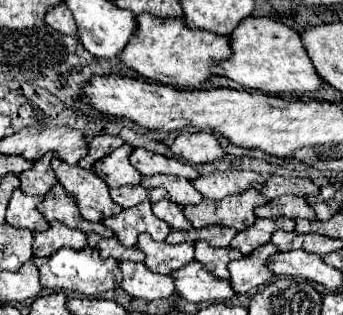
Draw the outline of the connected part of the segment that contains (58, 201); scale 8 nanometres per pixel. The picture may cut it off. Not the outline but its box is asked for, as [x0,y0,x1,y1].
[39,184,115,238]

